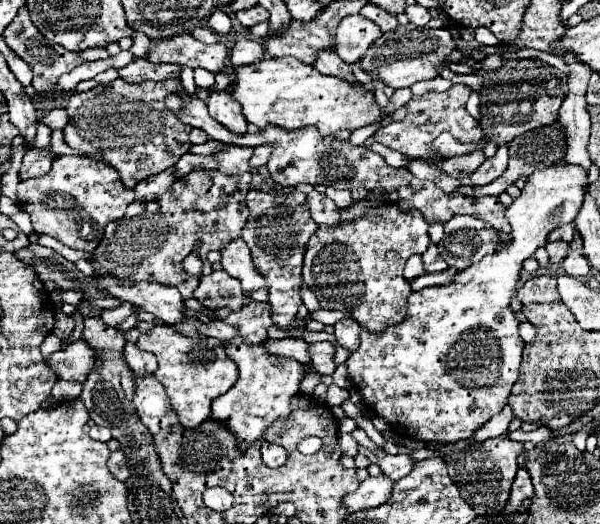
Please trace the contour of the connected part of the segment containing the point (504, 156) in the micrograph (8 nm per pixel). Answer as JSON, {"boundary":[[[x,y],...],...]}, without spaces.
{"boundary":[[[502,145],[502,149],[496,151],[492,159],[486,159],[474,173],[462,175],[460,183],[462,185],[486,185],[494,179],[498,179],[508,165],[508,145]]]}

